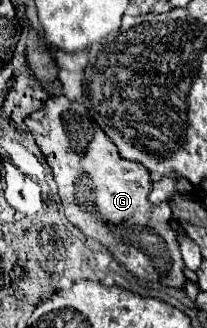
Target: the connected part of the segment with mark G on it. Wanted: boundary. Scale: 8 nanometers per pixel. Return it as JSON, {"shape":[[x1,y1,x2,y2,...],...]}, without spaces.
{"shape":[[64,95,62,103,44,103,44,107,30,113,24,123,52,169,68,221,84,235,98,239,140,279,154,281,154,277,158,277,164,285,184,287,184,261,176,235,168,225,172,209,168,203,148,203,152,179,146,167,122,159,110,137,90,119,86,107]]}

